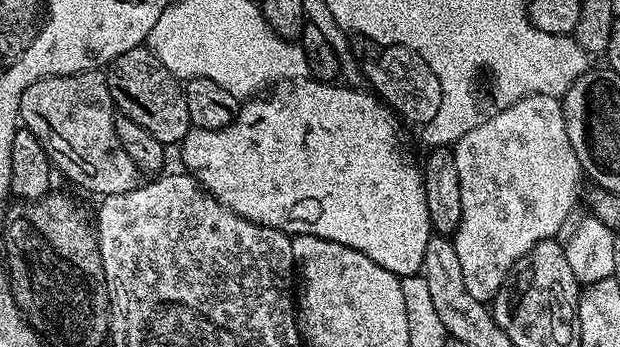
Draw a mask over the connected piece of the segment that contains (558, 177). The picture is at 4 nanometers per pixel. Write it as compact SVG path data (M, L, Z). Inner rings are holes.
M528 95L519 99L514 105L499 108L495 113L489 114L478 129L470 129L466 137L462 137L454 144L456 160L458 161L458 181L462 185L462 219L454 236L454 246L458 253L458 262L462 264L462 277L466 281L466 293L474 297L474 301L488 305L495 299L500 287L512 274L512 267L523 257L534 245L538 245L547 239L556 239L559 231L563 229L572 206L576 203L576 194L580 191L580 179L582 172L580 162L570 145L570 137L566 137L566 121L564 120L564 104L560 99L549 95Z

